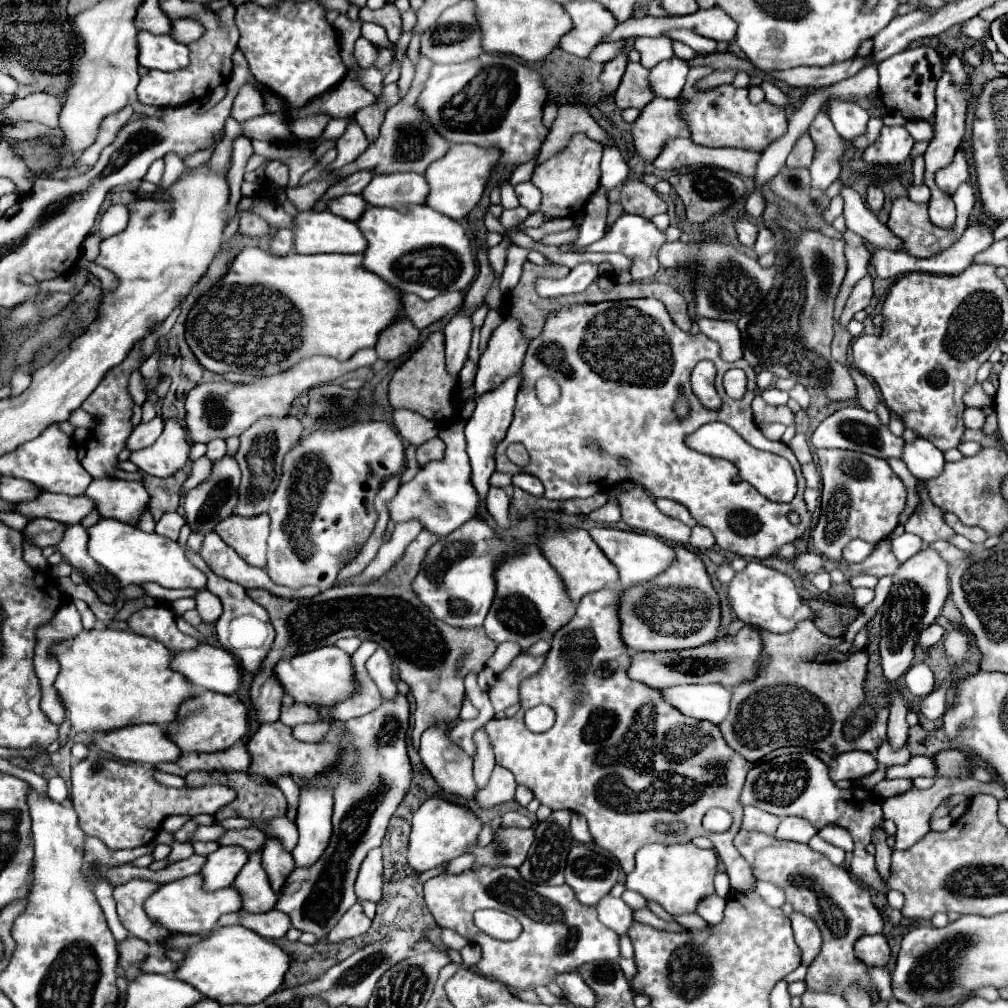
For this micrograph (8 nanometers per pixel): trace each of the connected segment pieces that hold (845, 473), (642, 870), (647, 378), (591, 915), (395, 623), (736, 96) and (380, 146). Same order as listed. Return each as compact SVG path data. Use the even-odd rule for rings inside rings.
M838 450L830 454L830 464L830 470L819 470L823 484L822 514L812 530L812 546L824 558L838 560L838 554L842 554L844 546L854 538L870 544L888 538L898 526L900 514L906 508L908 490L884 458L874 458L852 450Z
M692 842L686 844L648 844L636 852L636 868L626 878L626 888L640 892L646 900L658 902L668 914L696 912L698 900L714 894L712 878L716 874L714 850L702 850Z
M640 298L640 300L620 300L620 302L600 302L600 304L584 304L584 306L564 306L558 312L552 312L546 320L542 336L530 340L524 364L522 364L524 380L522 388L518 390L516 396L516 408L514 408L514 420L508 428L506 438L498 444L496 448L496 470L506 472L506 474L532 474L542 480L546 488L546 498L548 500L570 500L570 498L588 498L596 492L608 492L620 482L634 482L640 484L646 492L650 492L654 498L670 498L680 504L684 504L690 514L696 518L700 526L706 526L714 538L716 544L726 550L740 554L742 558L756 558L764 560L768 556L774 556L780 546L794 542L804 536L804 532L812 524L812 514L806 508L806 502L802 498L806 480L802 476L800 464L794 456L794 452L784 444L784 442L772 442L768 440L758 426L754 424L752 418L752 408L750 402L754 398L754 388L756 388L756 372L750 368L746 360L738 360L734 364L728 364L720 358L720 348L716 342L704 338L704 334L692 336L688 332L682 332L680 328L674 326L672 318L668 316L664 304L656 298ZM700 360L712 360L718 374L715 378L715 388L722 396L722 408L720 410L706 410L696 394L690 388L690 372ZM730 368L742 368L748 376L748 386L746 394L742 400L728 398L728 394L722 388L722 378L726 370ZM542 376L552 376L560 390L562 396L556 404L544 406L536 398L534 384ZM684 396L690 404L690 412L686 418L678 418L674 412L674 402ZM706 422L724 422L730 428L734 428L750 446L776 452L778 456L784 456L788 462L792 462L794 472L798 476L798 492L792 502L788 504L778 504L770 502L756 490L752 490L750 484L742 482L738 476L738 470L732 462L714 458L702 452L696 452L686 446L686 436L696 432L700 426ZM512 442L520 442L526 446L530 454L530 464L520 468L516 464L510 464L506 458L506 448ZM590 442L598 446L598 450L590 448ZM618 458L628 458L630 464L622 466ZM788 510L798 510L800 514L800 524L792 526L786 518Z
M480 868L466 870L458 876L440 874L424 884L424 898L438 926L456 930L460 936L482 948L478 968L484 974L492 974L518 990L546 986L556 974L576 970L584 962L616 960L620 956L618 934L598 920L594 906L580 904L568 884L530 884L516 868ZM478 908L498 908L510 912L522 924L522 934L512 942L490 938L474 926L472 914Z
M422 530L416 540L410 542L402 560L380 580L368 586L332 586L322 594L306 600L284 600L274 596L268 590L246 590L248 596L262 604L270 620L276 628L276 640L266 656L260 674L254 676L250 698L258 712L260 722L276 722L280 716L280 704L284 696L284 688L280 686L274 668L280 658L296 656L320 648L324 644L336 644L340 638L356 636L360 640L374 640L388 650L394 666L400 668L400 678L410 686L412 696L416 700L416 724L412 730L412 742L418 748L422 732L432 722L452 722L458 720L460 706L464 700L464 676L468 672L480 672L488 658L496 652L496 642L492 642L484 628L468 628L456 630L446 622L434 618L434 614L416 598L412 590L412 578L420 572L420 564L430 546L434 546L438 538ZM398 650L398 662L396 662ZM464 654L474 654L474 666L464 666L464 670L456 672L456 662Z
M692 68L686 80L686 86L682 90L684 120L688 122L692 140L696 144L712 146L712 148L730 146L730 148L762 152L770 142L774 142L786 132L786 126L788 126L786 108L774 106L766 100L760 104L752 104L748 100L748 88L734 88L732 84L722 84L722 86L702 92L694 88L696 78L702 78L702 76L694 74L694 68Z
M420 54L420 60L416 64L416 74L414 74L414 80L410 84L408 94L404 98L400 98L398 104L388 108L386 120L382 124L382 130L380 130L380 136L376 138L376 142L372 142L352 164L348 164L340 170L334 170L332 174L336 178L344 178L344 176L350 176L350 174L360 172L360 170L370 170L376 176L378 174L392 174L392 172L424 174L432 162L440 160L448 152L450 142L444 142L444 138L440 138L440 134L436 134L436 130L432 130L432 122L428 122L428 118L424 118L424 114L420 114L420 108L416 108L420 90L424 88L424 82L430 74L430 68L432 68L432 62L428 62L428 58L424 58L424 54Z

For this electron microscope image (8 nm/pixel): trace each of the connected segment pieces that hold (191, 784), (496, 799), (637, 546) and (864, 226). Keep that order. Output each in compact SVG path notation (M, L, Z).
M192 772L186 776L186 788L200 788L200 786L208 786L208 784L224 784L232 790L236 790L236 798L234 802L230 802L228 806L220 808L214 816L218 820L226 820L226 818L232 818L232 816L238 816L238 818L248 818L252 820L254 824L264 824L276 816L284 816L286 814L286 798L284 794L270 782L256 782L252 776L244 774L244 772L234 772L234 774L208 774L208 772Z
M496 766L488 784L478 790L478 802L482 808L490 808L512 800L512 790L516 790L514 774L502 766Z
M592 528L590 530L592 540L598 544L598 548L612 560L616 562L616 568L620 572L620 584L622 590L628 590L640 582L648 582L652 578L656 578L658 574L662 574L662 570L666 570L676 554L672 544L652 536L652 534L640 534L640 532L632 532L632 530L618 530L618 528Z
M842 186L840 196L844 198L844 220L848 230L862 236L872 246L886 248L886 250L900 248L902 242L864 206L862 196L854 188Z

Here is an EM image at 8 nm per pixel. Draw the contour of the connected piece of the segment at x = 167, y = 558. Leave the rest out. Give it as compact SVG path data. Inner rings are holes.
M100 518L96 526L88 528L88 536L90 536L88 554L100 566L112 572L118 580L124 580L124 586L156 582L164 588L206 590L206 574L200 572L186 558L182 546L170 538L164 538L160 534L146 534L138 530L136 526L130 526L120 520L112 520L112 518Z

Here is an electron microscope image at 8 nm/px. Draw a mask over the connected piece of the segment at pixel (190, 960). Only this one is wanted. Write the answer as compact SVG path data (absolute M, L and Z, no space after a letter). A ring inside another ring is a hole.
M228 926L216 928L206 940L190 948L176 978L192 984L206 998L220 1004L258 1004L280 990L290 962L290 956L272 940L262 938L244 926Z

